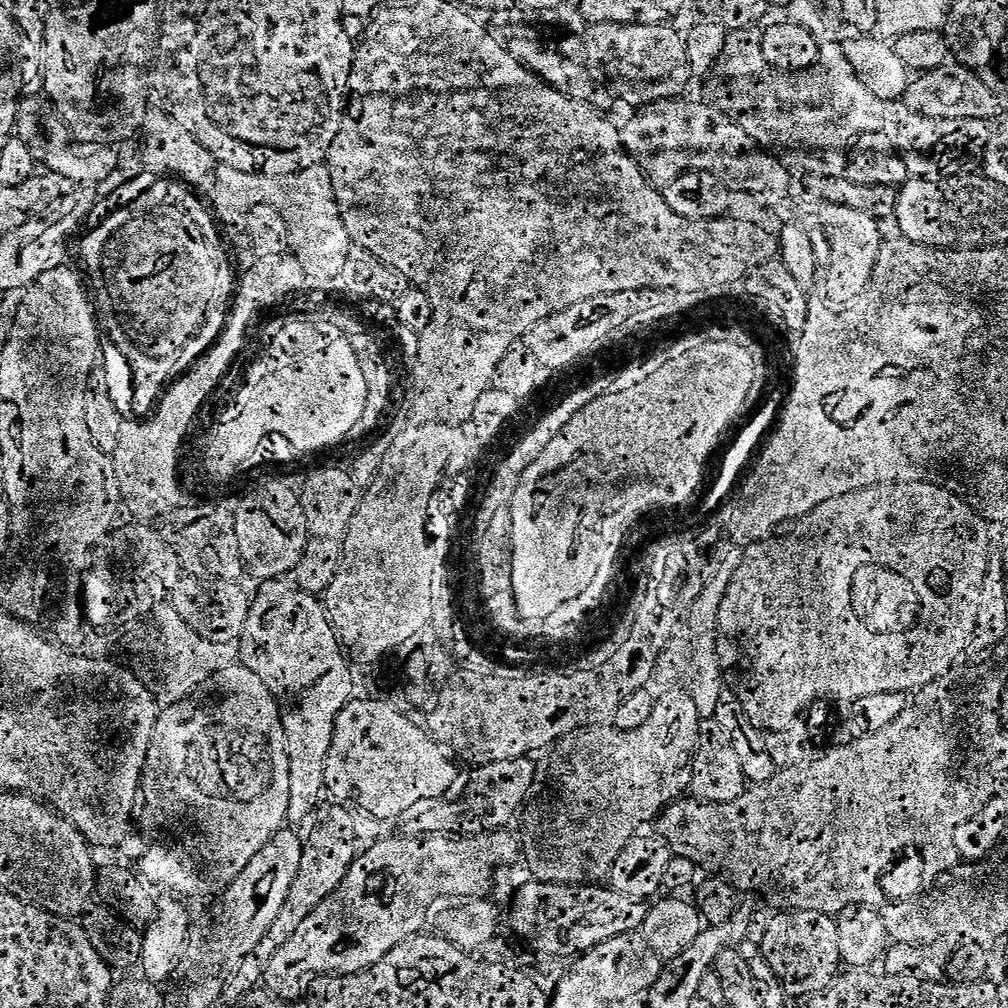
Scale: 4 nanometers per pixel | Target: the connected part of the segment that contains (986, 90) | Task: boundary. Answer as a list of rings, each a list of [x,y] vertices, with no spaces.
[[[949,62],[938,70],[919,73],[904,91],[902,104],[908,107],[909,113],[926,118],[974,118],[991,121],[1001,111],[999,108],[1002,100],[994,94],[994,90],[990,90],[990,86],[986,86],[986,82],[982,82],[982,78],[978,78],[978,74],[959,62]]]

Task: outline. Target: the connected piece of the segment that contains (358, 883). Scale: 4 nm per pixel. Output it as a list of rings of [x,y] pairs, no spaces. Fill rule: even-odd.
[[[501,830],[498,832],[483,832],[477,836],[426,836],[420,838],[403,838],[404,840],[380,840],[373,846],[369,852],[361,851],[355,862],[350,866],[350,870],[346,874],[346,878],[342,882],[342,886],[337,892],[333,892],[332,896],[326,902],[322,902],[318,906],[318,910],[314,910],[314,914],[310,914],[310,918],[306,918],[306,922],[302,922],[302,926],[298,926],[298,931],[294,933],[294,938],[290,938],[290,942],[286,942],[286,946],[282,946],[282,950],[278,950],[278,954],[274,954],[274,958],[270,958],[270,966],[266,966],[266,974],[264,975],[264,984],[267,991],[271,995],[293,1002],[299,1001],[300,996],[303,997],[306,992],[305,985],[300,985],[300,980],[307,981],[309,978],[322,976],[325,974],[335,974],[337,976],[349,976],[355,972],[364,972],[368,968],[372,968],[378,962],[382,962],[382,958],[386,958],[386,954],[390,954],[394,950],[396,944],[400,944],[404,940],[409,940],[412,936],[417,935],[421,931],[420,927],[425,927],[430,909],[443,896],[452,896],[448,898],[484,898],[489,895],[488,891],[492,888],[492,879],[496,876],[499,868],[508,868],[517,859],[522,856],[522,844],[512,830]]]

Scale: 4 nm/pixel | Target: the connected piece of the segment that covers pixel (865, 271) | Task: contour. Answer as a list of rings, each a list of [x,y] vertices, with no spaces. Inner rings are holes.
[[[825,204],[819,209],[820,228],[824,231],[824,240],[828,243],[828,269],[822,272],[822,290],[833,300],[836,306],[849,304],[870,282],[870,274],[882,243],[880,228],[876,216],[862,214],[862,210],[850,210],[850,206]]]

